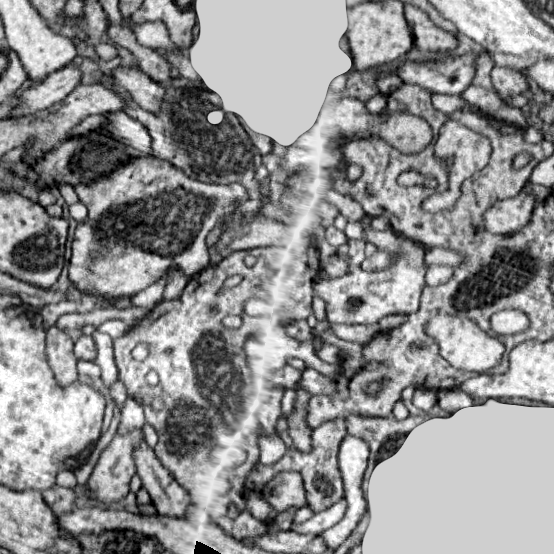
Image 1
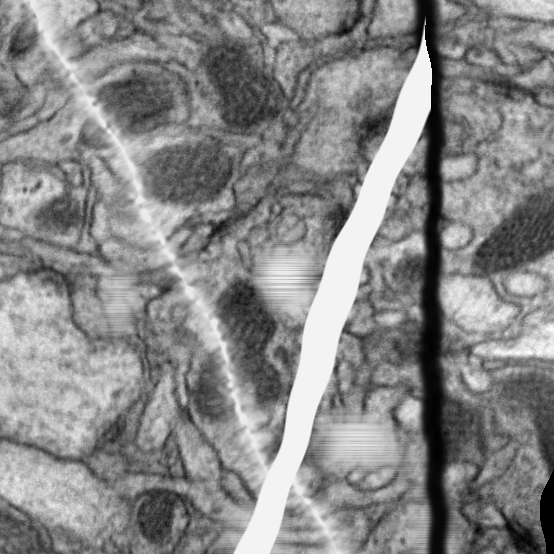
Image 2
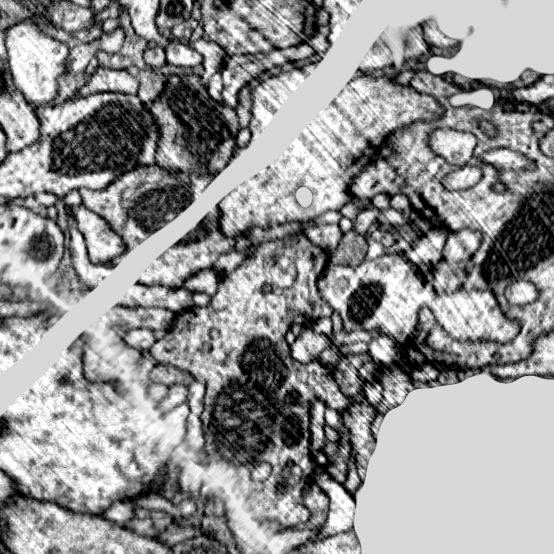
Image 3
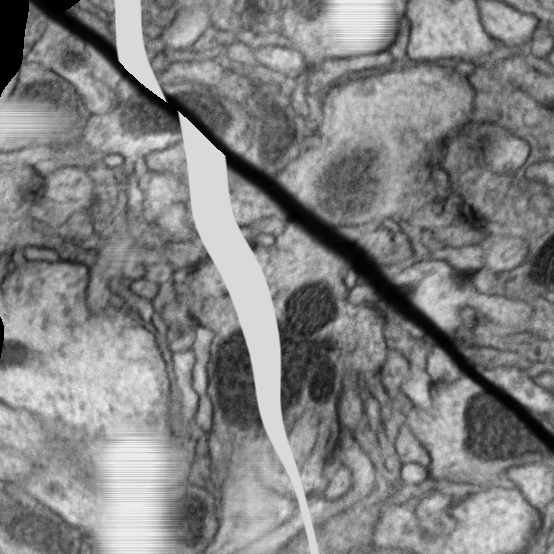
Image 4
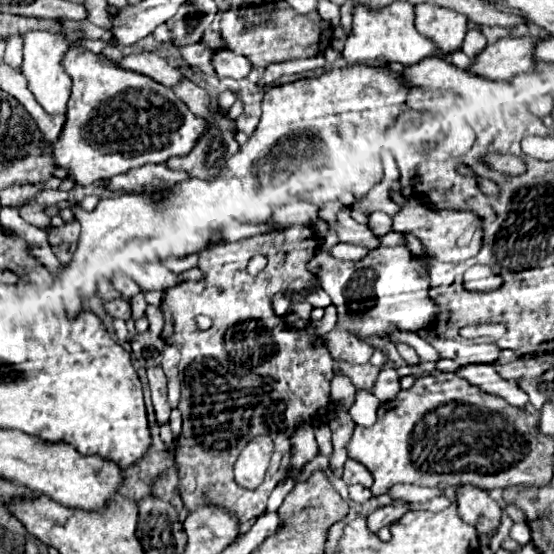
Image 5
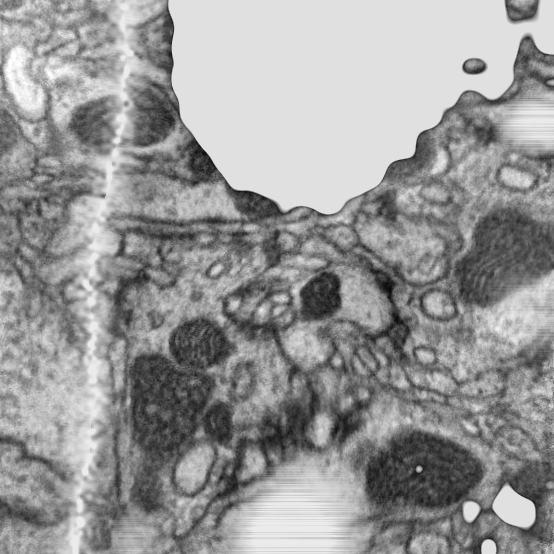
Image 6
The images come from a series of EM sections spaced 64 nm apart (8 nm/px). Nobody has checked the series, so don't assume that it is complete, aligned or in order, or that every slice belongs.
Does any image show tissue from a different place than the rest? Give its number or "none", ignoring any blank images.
none

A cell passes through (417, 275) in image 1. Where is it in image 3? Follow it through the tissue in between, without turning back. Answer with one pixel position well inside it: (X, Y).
(382, 295)

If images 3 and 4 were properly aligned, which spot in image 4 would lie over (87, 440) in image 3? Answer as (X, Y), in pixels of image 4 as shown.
(83, 374)

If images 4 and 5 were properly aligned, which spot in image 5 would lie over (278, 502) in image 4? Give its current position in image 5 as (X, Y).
(240, 517)

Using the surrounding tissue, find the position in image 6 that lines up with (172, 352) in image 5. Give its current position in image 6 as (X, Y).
(123, 345)

